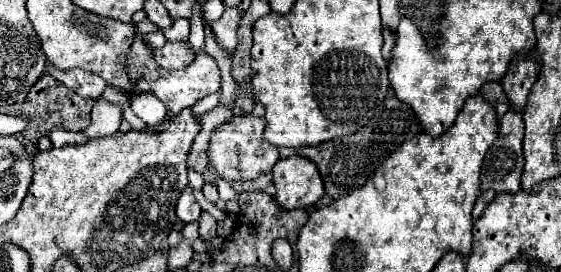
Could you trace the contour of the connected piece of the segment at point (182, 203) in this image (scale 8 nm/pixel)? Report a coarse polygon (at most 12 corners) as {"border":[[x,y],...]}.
{"border":[[189,190],[179,196],[177,216],[195,222],[201,206]]}

